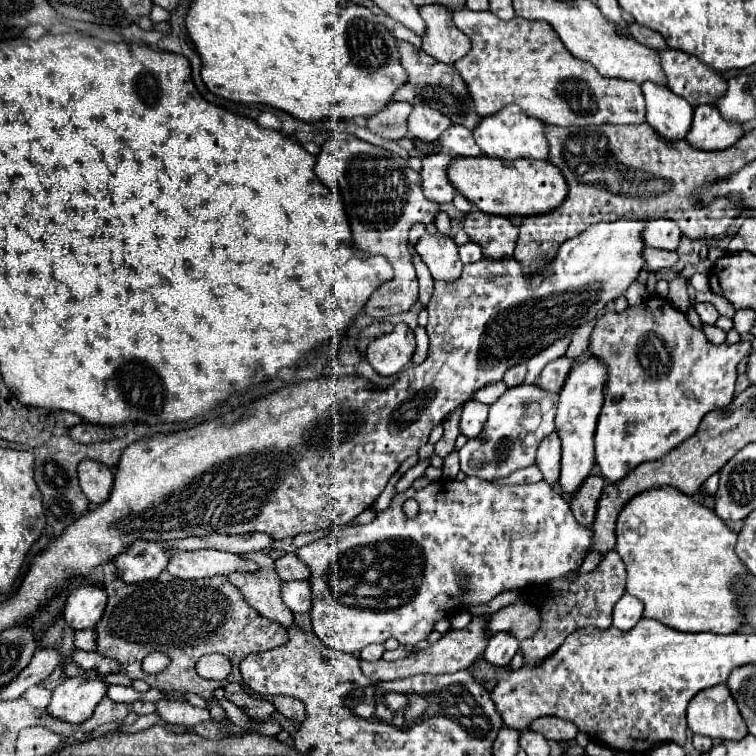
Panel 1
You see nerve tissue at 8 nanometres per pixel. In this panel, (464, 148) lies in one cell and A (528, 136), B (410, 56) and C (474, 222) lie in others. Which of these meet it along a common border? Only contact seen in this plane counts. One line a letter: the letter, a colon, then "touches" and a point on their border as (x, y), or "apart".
A: touches (476, 143)
B: touches (463, 124)
C: apart

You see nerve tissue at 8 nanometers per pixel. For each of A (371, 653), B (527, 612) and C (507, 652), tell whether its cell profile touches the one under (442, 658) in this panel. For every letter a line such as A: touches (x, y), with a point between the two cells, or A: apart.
A: touches (369, 660)
B: touches (486, 626)
C: touches (486, 646)

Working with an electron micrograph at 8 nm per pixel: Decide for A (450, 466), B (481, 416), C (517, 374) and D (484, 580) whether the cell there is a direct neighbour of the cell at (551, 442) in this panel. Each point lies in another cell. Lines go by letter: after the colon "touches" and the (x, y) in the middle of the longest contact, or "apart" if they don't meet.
A: apart
B: apart
C: apart
D: touches (550, 485)

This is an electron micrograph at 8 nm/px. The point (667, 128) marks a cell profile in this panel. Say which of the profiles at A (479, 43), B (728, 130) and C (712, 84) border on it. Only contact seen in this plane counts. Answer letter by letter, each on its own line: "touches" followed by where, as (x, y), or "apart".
A: touches (644, 102)
B: touches (691, 122)
C: touches (679, 96)

